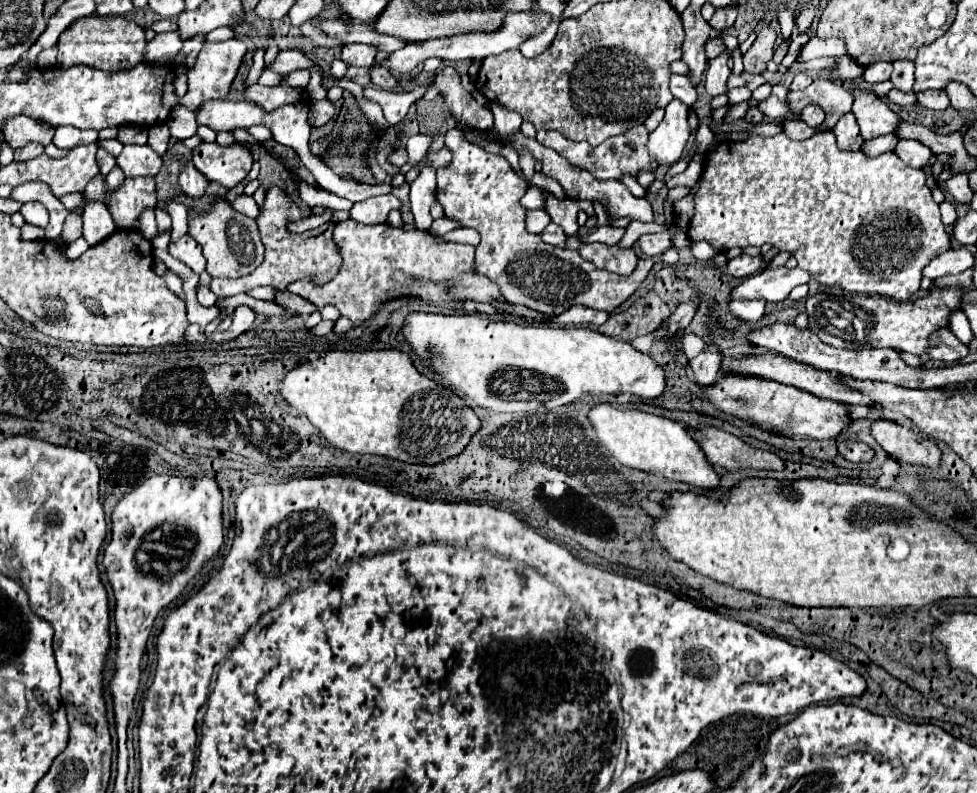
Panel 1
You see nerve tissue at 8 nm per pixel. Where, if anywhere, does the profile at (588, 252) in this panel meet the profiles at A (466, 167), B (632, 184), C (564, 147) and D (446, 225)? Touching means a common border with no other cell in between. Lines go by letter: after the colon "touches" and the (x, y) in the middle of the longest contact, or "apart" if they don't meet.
A: touches (607, 269)
B: apart
C: apart
D: apart

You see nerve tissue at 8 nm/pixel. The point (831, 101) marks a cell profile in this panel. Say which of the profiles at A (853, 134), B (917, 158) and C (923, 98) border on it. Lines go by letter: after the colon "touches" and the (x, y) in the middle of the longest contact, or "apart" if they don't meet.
A: touches (839, 118)
B: apart
C: apart

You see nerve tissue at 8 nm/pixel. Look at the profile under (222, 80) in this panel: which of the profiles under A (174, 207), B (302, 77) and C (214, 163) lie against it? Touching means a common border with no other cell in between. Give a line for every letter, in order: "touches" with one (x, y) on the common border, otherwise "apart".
A: apart
B: apart
C: apart

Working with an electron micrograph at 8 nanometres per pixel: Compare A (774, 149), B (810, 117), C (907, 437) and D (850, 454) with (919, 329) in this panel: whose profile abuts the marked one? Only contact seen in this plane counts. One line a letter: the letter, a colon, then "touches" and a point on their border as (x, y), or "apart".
A: touches (880, 295)
B: apart
C: apart
D: apart

